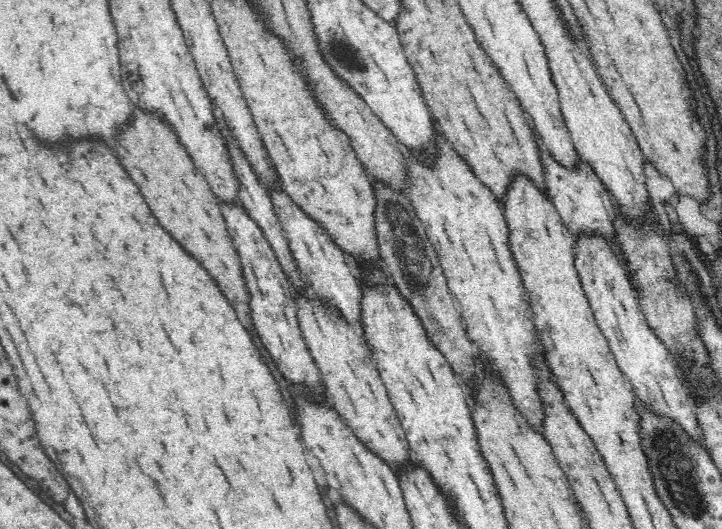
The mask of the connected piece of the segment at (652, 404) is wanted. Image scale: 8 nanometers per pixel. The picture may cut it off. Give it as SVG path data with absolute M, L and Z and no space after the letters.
M580 234L580 236L576 236L574 247L575 267L577 268L583 291L589 300L599 329L608 341L610 350L615 356L621 373L628 379L635 398L643 404L643 408L647 408L653 414L658 414L658 417L668 417L668 419L677 422L679 428L683 428L691 440L702 442L702 429L698 426L696 405L694 405L694 401L688 394L686 384L679 376L679 370L676 362L674 362L672 353L668 351L666 345L662 343L658 335L650 328L645 314L641 311L636 292L634 292L630 282L630 277L624 265L619 261L618 255L613 252L605 238L599 236L599 234Z

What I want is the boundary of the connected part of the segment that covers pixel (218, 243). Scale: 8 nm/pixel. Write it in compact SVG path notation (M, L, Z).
M134 110L130 128L118 136L116 152L130 178L144 194L152 214L158 218L162 228L206 268L216 280L228 302L248 304L250 293L242 275L242 265L231 236L227 230L217 196L210 190L204 175L200 174L188 151L184 149L174 131L156 114L150 116L142 110Z

